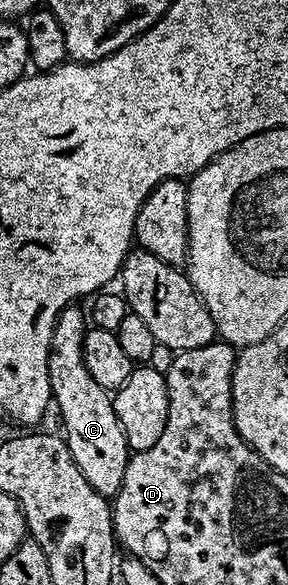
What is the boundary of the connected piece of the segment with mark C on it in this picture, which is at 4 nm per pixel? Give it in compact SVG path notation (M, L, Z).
M77 306L65 308L55 322L55 330L51 334L51 350L47 358L47 388L51 393L55 412L61 415L61 424L65 427L63 439L71 450L71 458L75 466L91 482L91 486L106 498L116 496L121 489L123 474L127 470L127 462L131 449L123 426L115 414L113 396L91 374L87 372L87 362L83 362L83 338L87 331L87 316Z

